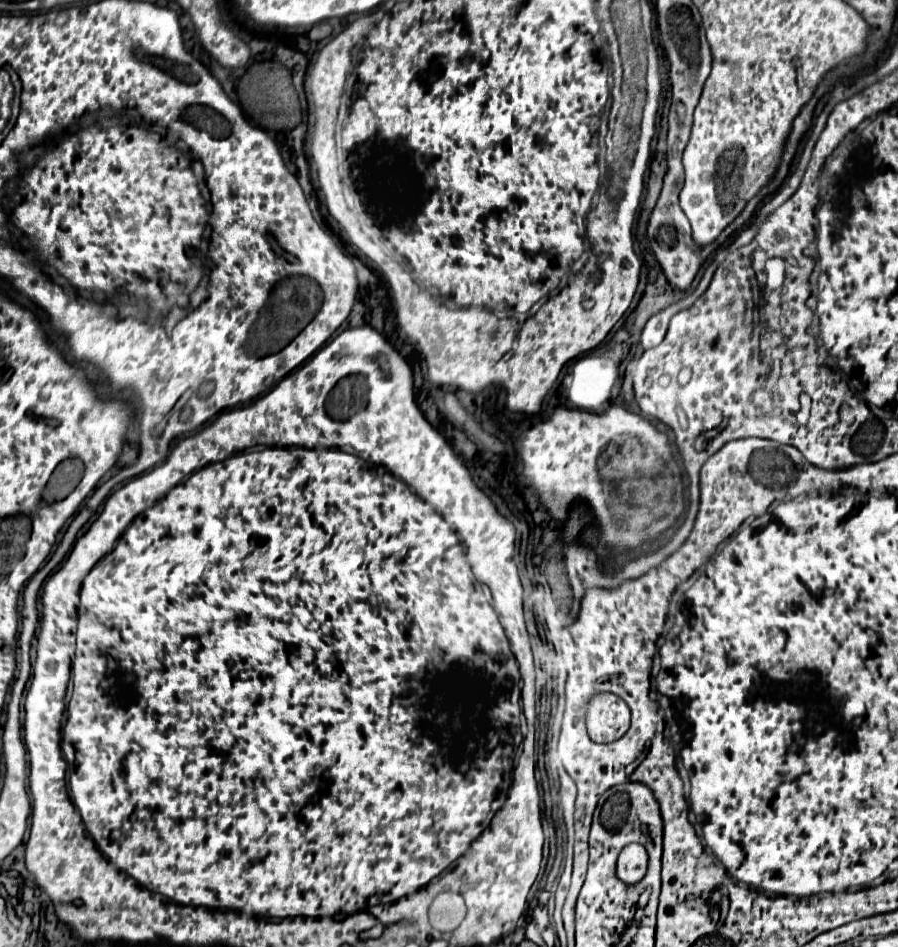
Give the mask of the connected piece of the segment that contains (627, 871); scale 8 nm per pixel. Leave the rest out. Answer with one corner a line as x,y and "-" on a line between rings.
627,845
617,859
617,875
625,883
637,883
647,871
647,851
643,845

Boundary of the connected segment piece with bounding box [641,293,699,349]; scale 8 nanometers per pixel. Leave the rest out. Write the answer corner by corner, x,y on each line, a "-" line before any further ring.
693,293
691,297
687,297
687,299
679,301
679,303
673,303
673,305
669,305
667,309
659,311
657,315
653,315
653,317
647,321
647,325
645,325
643,333
641,333
641,345
643,345
643,349
653,349
657,343
661,343
663,337
665,337
665,333
667,333
667,327
669,327
671,317
673,317
675,313
679,313
681,309
689,307
691,301
693,301
693,299
696,301
698,298
697,293

